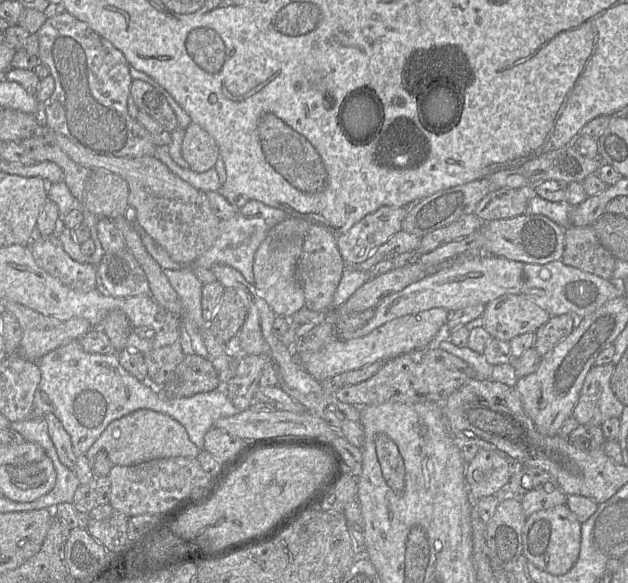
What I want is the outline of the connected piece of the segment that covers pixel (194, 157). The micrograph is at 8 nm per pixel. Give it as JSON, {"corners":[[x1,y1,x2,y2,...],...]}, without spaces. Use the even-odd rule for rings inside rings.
{"corners":[[191,121,185,129,181,154,192,171,204,173,214,167,219,147,207,131]]}

